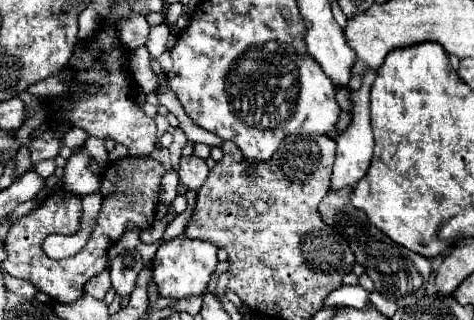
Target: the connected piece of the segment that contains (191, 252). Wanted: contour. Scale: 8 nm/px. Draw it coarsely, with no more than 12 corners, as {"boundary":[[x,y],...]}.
{"boundary":[[177,236],[159,246],[153,280],[165,298],[207,290],[217,246]]}

